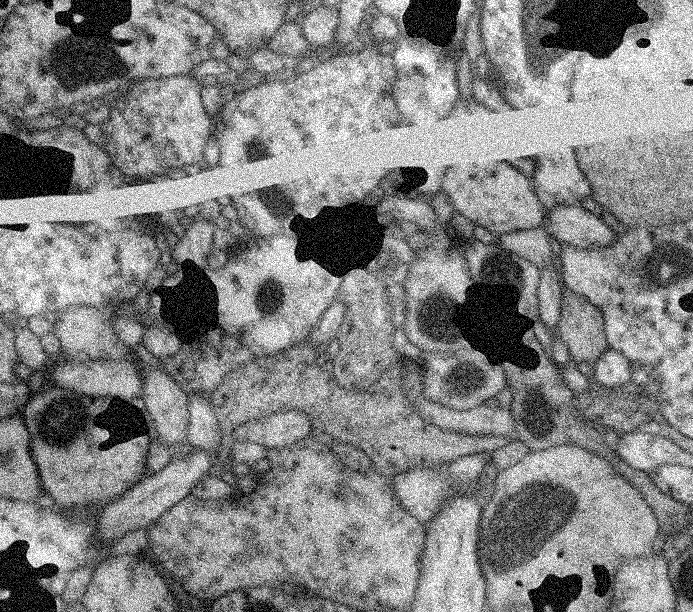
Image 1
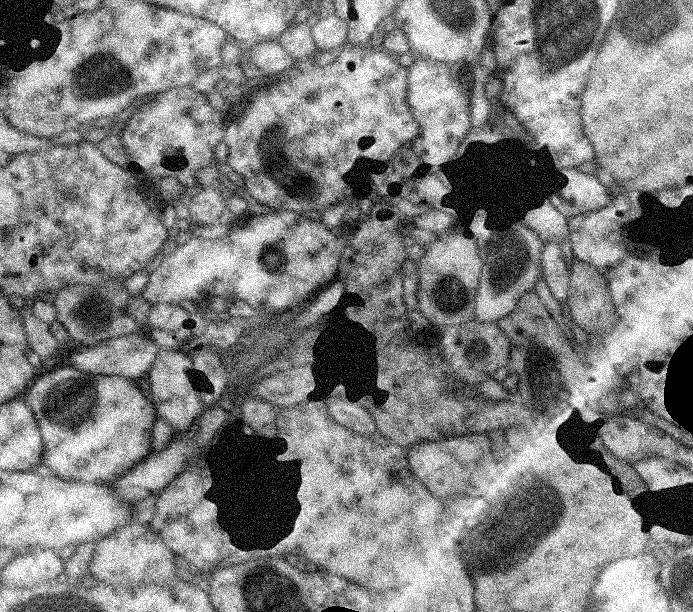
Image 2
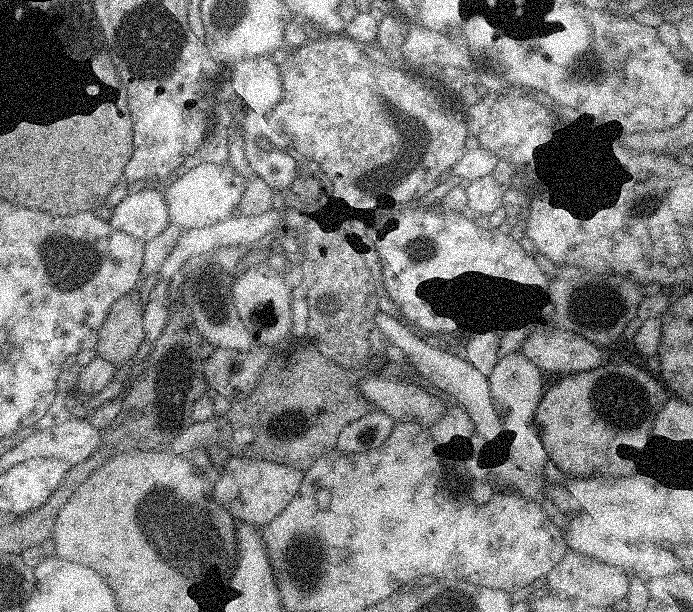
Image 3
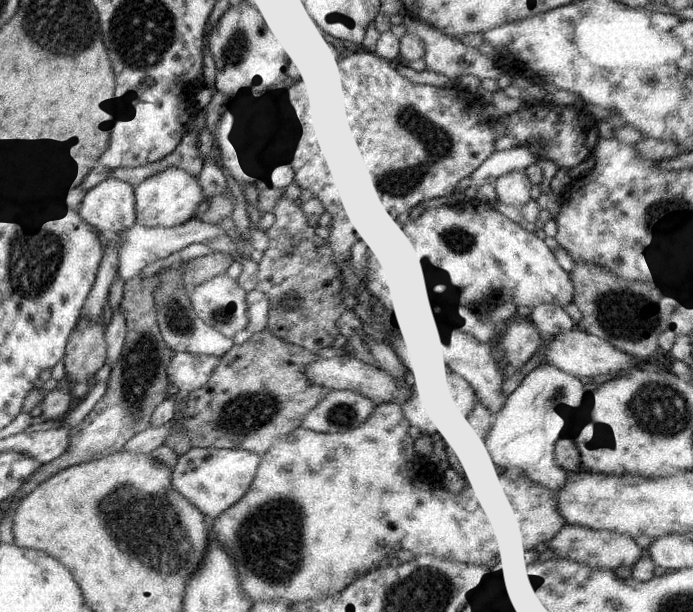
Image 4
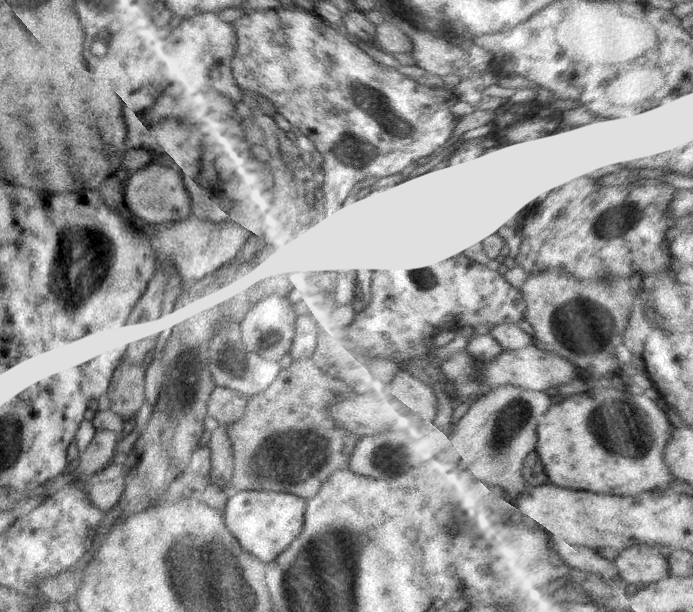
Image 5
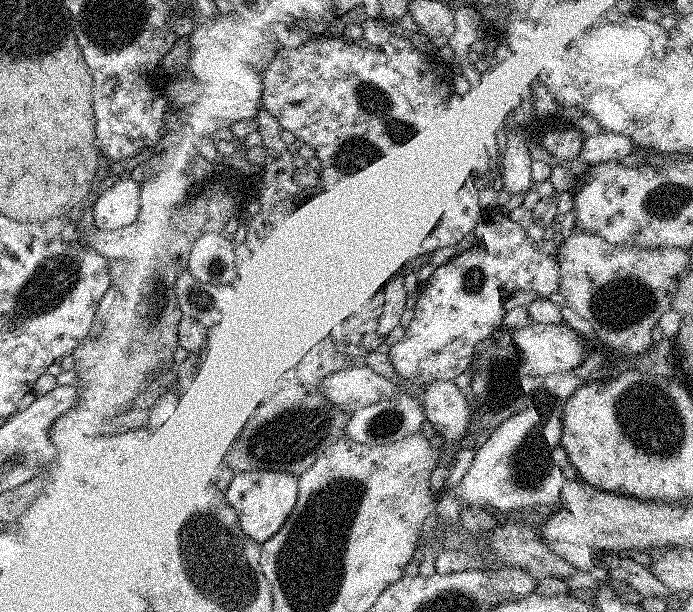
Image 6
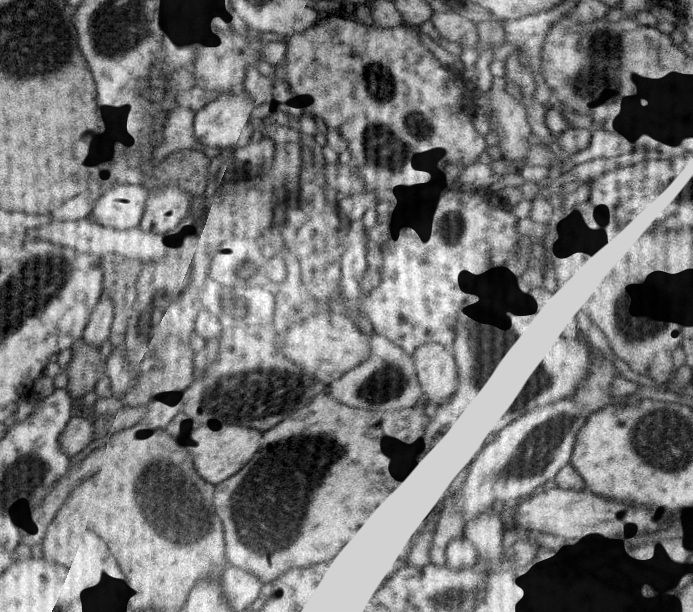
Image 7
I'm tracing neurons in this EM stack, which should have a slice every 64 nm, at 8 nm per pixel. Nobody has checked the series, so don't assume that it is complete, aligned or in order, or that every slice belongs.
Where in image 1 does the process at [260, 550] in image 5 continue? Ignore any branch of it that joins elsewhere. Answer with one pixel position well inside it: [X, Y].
[423, 492]

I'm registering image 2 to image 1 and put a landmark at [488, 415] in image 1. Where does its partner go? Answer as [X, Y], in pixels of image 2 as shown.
[496, 390]

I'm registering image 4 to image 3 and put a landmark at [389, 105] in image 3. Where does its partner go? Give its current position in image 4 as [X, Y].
[412, 115]

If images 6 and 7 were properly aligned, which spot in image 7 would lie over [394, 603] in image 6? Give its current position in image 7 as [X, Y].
[402, 590]

